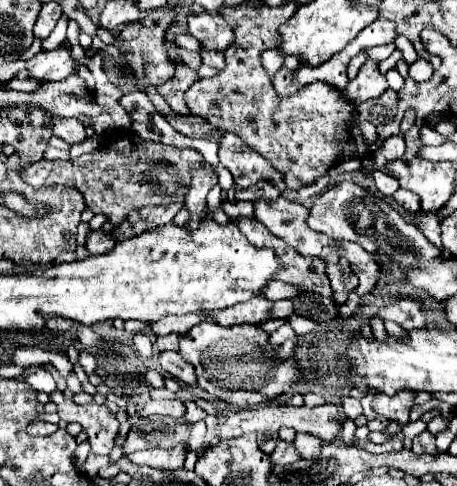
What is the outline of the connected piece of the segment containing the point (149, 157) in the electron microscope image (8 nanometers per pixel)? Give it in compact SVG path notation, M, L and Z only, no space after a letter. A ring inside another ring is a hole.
M117 138L109 142L105 148L85 154L77 160L69 162L49 162L41 160L37 164L25 166L21 170L21 178L33 188L67 184L83 194L85 204L95 214L109 216L109 222L121 224L131 210L141 210L149 204L167 204L173 196L185 196L191 180L191 172L197 164L177 152L177 162L173 162L173 150L163 144L141 144L129 138ZM177 182L177 186L173 186Z

